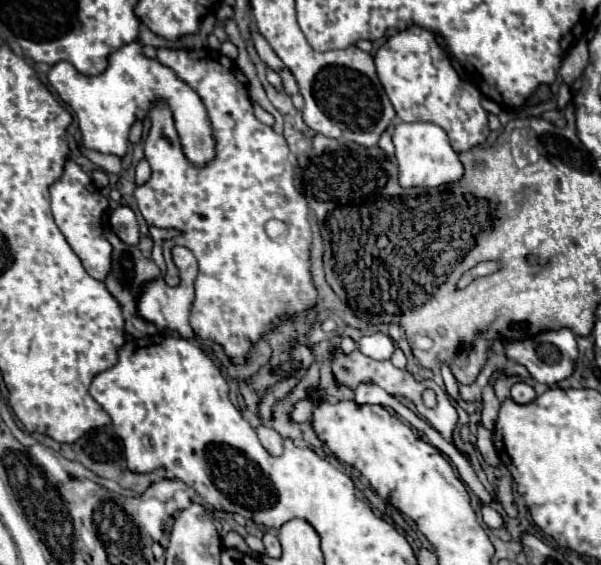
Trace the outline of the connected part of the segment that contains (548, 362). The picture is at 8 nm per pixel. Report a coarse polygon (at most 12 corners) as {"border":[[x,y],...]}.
{"border":[[567,328],[505,344],[507,356],[553,386],[577,362]]}

